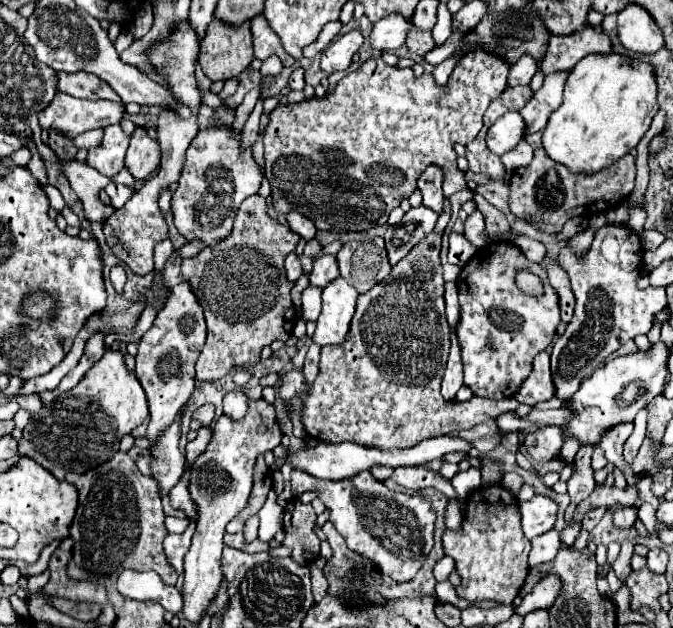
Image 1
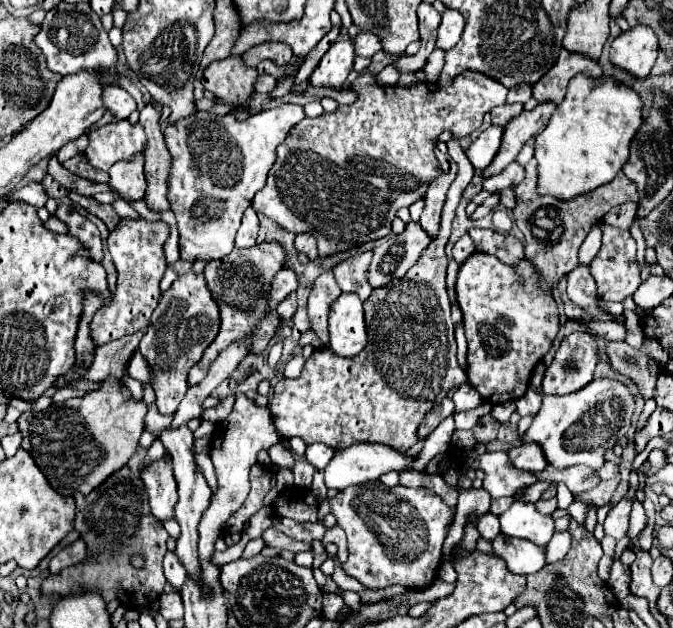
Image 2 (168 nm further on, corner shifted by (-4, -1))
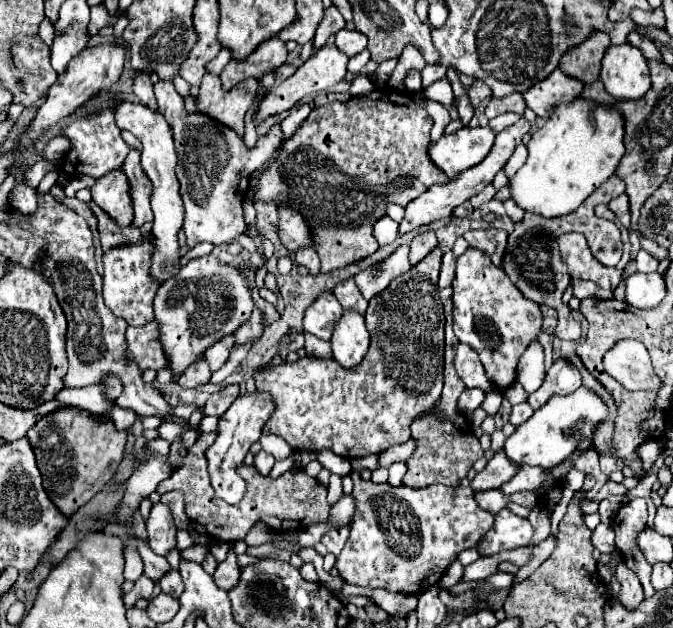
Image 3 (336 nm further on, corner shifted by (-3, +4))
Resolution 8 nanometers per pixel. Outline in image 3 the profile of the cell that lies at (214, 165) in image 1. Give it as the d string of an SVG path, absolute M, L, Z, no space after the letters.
M158 81L154 93L158 99L158 113L168 121L168 125L172 125L172 137L176 143L176 177L184 201L182 229L186 233L186 245L192 249L204 241L212 245L232 243L248 229L242 215L242 203L248 193L250 175L276 153L282 137L280 123L276 123L266 135L258 137L254 147L248 147L234 129L220 125L220 121L212 121L212 117L204 113L188 113L184 99L176 93L172 83Z

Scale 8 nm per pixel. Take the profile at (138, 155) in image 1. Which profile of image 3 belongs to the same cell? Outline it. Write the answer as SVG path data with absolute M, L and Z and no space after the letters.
M114 169L112 173L106 173L96 181L96 185L90 189L92 201L102 207L110 217L116 219L118 225L130 225L132 221L132 199L128 181L124 177L122 169Z

